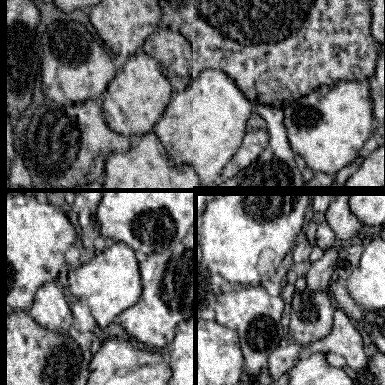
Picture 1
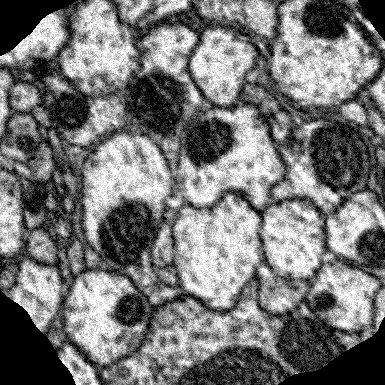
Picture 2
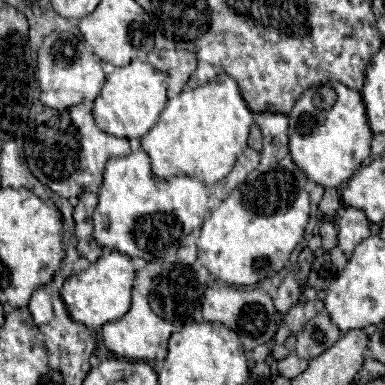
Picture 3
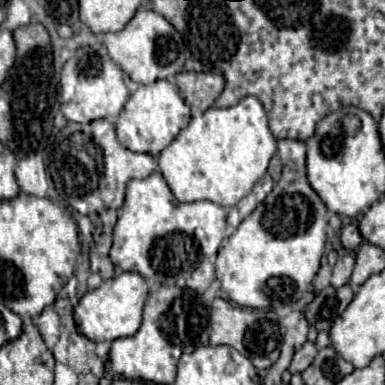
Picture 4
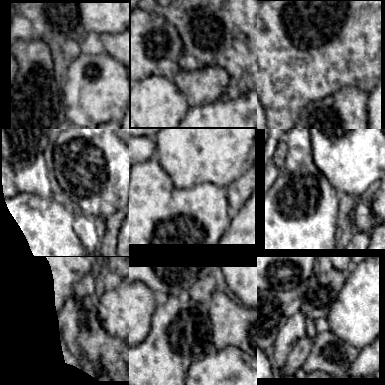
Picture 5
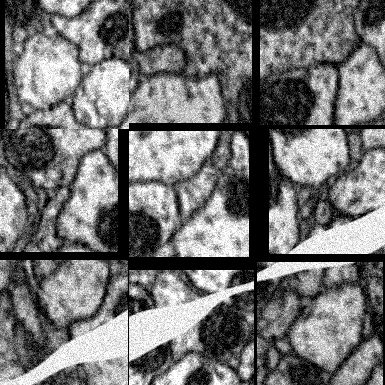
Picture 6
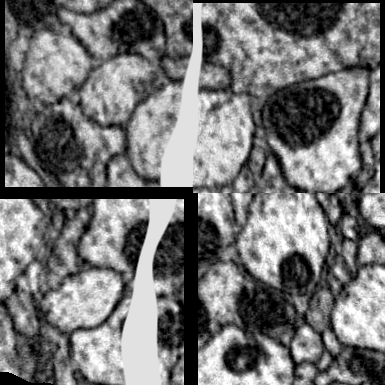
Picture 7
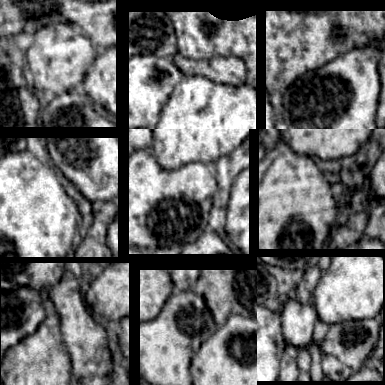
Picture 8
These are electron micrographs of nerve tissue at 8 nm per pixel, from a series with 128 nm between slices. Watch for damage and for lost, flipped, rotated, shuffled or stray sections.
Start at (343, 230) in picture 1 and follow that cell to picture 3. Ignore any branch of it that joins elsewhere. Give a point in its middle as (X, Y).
(354, 227)

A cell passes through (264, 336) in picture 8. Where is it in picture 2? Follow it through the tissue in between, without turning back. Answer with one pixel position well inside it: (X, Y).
(101, 57)

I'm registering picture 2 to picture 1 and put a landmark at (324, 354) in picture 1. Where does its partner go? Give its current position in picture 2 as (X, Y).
(2, 123)

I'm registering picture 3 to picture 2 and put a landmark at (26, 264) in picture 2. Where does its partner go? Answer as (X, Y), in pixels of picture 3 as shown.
(372, 218)

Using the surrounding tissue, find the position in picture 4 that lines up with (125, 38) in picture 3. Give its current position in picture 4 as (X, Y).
(151, 55)

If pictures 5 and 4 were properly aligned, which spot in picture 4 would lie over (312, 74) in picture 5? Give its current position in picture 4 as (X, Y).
(322, 86)

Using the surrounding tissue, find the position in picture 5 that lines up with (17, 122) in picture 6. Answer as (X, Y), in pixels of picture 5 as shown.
(57, 137)

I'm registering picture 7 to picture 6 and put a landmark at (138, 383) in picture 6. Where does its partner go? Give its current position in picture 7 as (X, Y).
(164, 357)

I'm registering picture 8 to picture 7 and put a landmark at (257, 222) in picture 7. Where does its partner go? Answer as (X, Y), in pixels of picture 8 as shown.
(239, 196)

